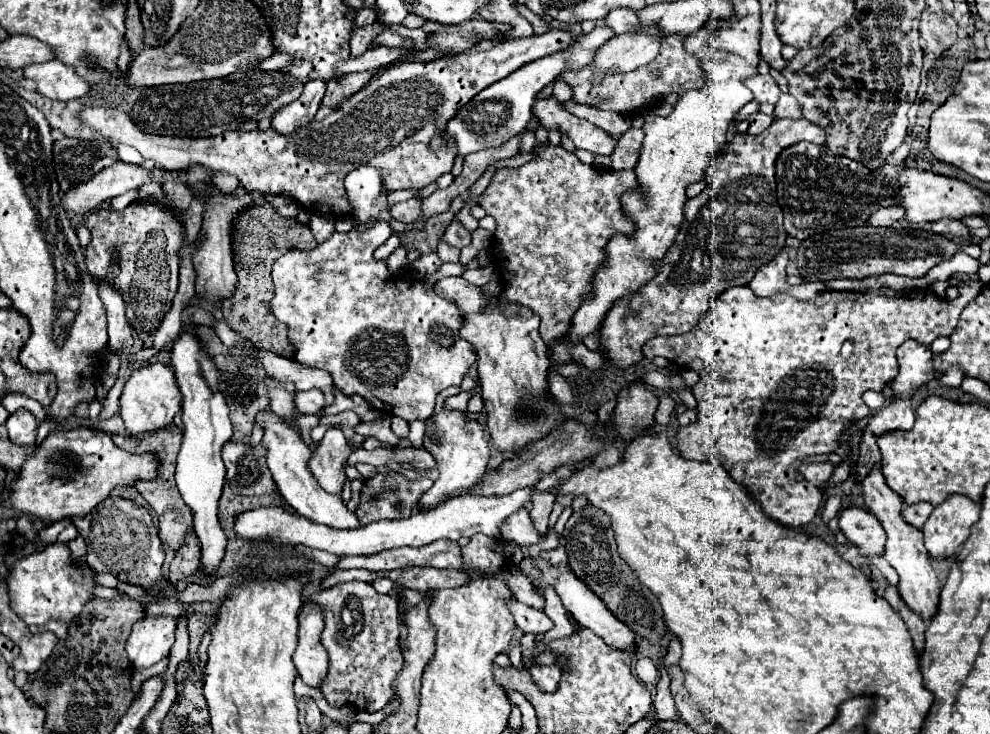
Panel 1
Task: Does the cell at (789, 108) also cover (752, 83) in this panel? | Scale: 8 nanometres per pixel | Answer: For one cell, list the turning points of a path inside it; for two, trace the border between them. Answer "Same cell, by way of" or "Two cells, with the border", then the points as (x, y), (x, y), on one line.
Two cells, with the border (775, 119), (774, 108), (776, 108), (776, 102), (778, 102), (781, 93)

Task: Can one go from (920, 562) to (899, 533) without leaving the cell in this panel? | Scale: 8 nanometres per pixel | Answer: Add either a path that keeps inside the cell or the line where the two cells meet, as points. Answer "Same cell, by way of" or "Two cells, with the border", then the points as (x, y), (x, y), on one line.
Same cell, by way of (917, 563), (911, 549)

